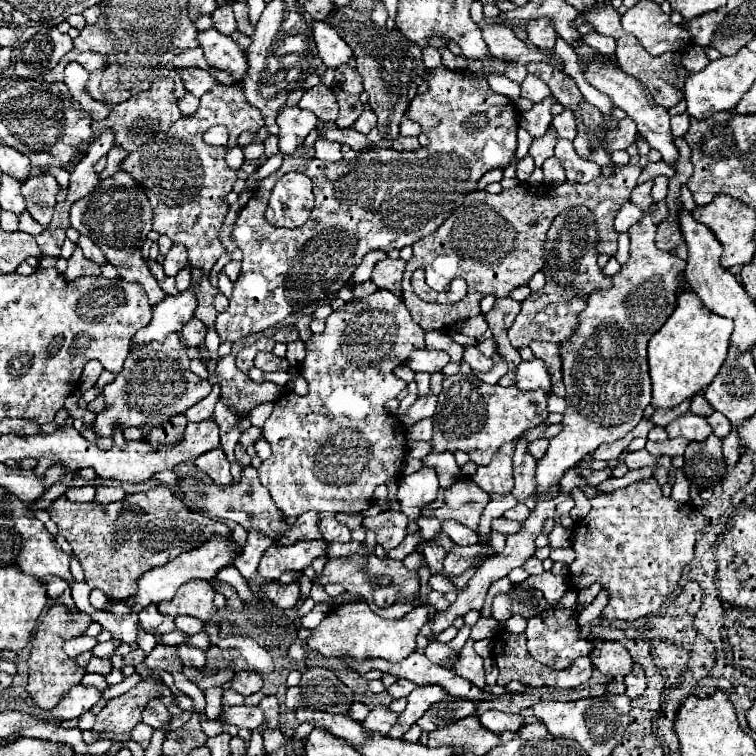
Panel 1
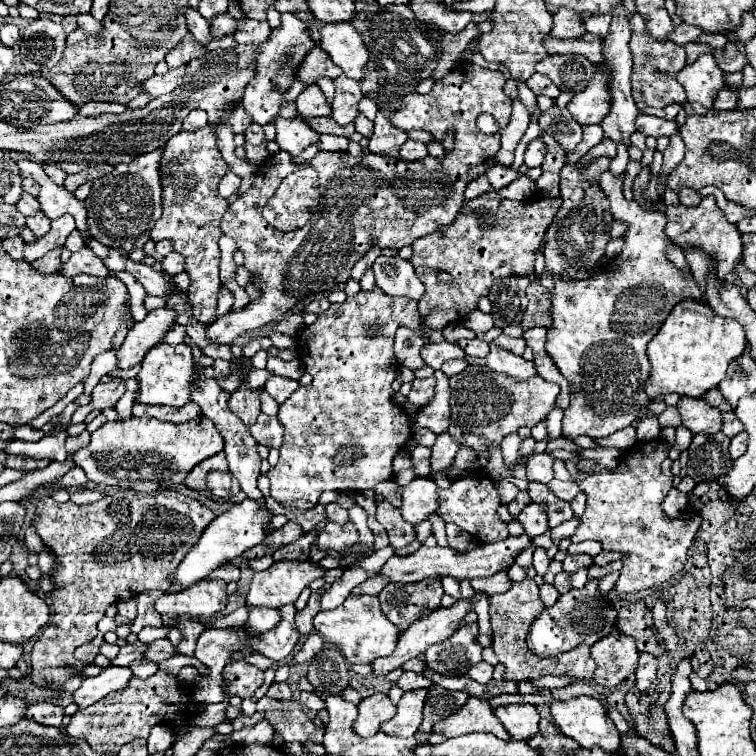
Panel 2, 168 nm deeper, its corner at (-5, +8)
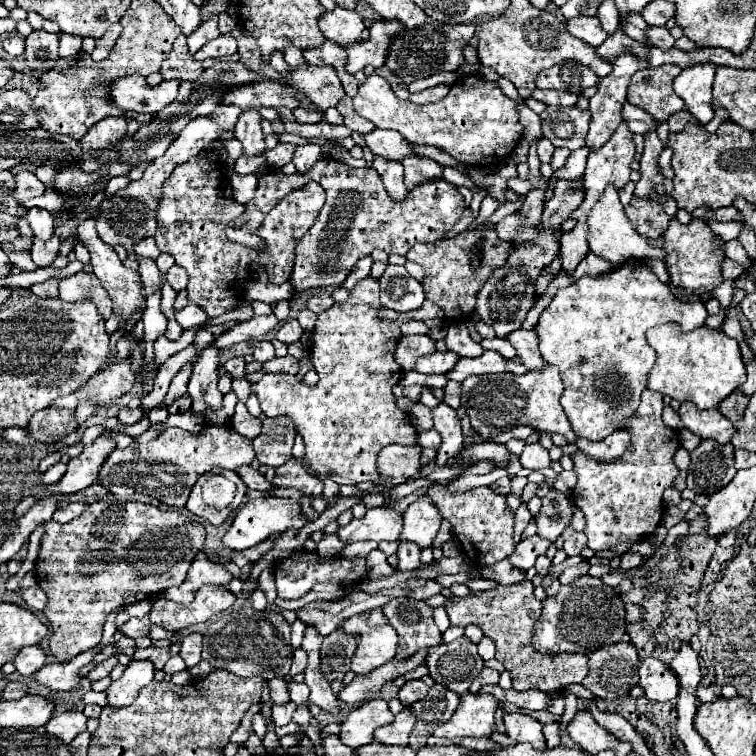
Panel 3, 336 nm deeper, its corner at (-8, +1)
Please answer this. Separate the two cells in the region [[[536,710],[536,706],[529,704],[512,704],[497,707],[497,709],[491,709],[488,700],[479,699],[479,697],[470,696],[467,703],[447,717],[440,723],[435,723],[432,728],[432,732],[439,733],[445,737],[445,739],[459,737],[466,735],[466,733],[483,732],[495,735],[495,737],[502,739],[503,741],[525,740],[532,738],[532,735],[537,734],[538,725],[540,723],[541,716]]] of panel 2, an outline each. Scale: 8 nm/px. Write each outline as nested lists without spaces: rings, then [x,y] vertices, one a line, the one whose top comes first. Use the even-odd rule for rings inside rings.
[[[470,696],[467,703],[440,723],[435,723],[432,732],[439,733],[445,739],[466,735],[466,733],[483,732],[495,735],[503,741],[512,741],[502,723],[497,720],[488,700]]]
[[[512,704],[497,707],[494,710],[497,720],[514,740],[525,740],[537,734],[541,716],[536,706],[529,704]]]

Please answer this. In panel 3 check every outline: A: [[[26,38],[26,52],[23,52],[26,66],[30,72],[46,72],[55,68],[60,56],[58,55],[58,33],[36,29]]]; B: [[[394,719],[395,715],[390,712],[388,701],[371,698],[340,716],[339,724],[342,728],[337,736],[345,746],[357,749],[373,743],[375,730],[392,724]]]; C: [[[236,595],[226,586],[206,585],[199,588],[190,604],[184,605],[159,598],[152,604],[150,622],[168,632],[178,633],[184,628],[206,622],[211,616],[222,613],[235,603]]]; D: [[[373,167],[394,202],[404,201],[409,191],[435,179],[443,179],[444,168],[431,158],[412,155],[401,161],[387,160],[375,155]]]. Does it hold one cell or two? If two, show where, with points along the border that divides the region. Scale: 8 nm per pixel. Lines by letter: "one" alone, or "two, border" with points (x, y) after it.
A: one
B: one
C: one
D: two, border (401, 161), (403, 169), (402, 181), (409, 190)

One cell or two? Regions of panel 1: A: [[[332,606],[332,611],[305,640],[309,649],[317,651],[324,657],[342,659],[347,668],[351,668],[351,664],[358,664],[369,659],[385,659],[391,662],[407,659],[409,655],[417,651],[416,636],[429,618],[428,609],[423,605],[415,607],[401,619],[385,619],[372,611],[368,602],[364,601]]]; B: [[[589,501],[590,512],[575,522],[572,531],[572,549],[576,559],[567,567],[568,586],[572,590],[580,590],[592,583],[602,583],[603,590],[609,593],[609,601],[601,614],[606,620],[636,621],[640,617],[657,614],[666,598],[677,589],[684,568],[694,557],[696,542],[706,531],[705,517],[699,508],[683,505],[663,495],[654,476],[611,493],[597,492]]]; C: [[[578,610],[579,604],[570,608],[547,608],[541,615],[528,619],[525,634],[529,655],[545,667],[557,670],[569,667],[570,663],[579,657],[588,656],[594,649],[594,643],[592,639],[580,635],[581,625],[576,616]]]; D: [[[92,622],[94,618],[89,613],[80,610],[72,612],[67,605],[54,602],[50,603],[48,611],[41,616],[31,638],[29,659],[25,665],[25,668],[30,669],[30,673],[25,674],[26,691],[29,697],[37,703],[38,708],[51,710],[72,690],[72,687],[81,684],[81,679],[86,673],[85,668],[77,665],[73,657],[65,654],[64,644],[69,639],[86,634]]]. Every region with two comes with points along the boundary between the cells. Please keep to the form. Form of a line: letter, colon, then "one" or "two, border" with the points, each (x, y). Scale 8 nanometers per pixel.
A: one
B: one
C: one
D: one

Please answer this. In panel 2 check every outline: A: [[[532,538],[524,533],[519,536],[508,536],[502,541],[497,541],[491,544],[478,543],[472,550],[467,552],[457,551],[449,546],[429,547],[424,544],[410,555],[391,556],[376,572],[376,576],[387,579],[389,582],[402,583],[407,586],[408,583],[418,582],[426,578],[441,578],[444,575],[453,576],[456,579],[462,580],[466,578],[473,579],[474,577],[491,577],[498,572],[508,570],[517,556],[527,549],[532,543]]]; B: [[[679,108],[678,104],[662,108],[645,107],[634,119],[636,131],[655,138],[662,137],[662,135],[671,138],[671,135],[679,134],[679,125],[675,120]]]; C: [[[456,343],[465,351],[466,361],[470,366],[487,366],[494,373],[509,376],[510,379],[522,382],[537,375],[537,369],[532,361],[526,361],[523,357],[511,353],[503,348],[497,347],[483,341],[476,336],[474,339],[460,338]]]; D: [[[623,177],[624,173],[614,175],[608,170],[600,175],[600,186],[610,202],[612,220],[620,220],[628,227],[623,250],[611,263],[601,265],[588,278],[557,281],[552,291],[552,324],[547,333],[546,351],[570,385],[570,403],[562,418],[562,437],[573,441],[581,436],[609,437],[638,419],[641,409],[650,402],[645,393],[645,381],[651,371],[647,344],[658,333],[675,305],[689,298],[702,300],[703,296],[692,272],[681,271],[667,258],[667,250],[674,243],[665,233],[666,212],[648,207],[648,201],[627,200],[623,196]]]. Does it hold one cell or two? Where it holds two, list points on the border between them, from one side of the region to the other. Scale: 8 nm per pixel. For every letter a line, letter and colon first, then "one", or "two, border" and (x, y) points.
A: one
B: two, border (640, 113), (657, 116), (674, 120)
C: two, border (490, 344), (489, 351), (484, 357), (466, 356)
D: one

